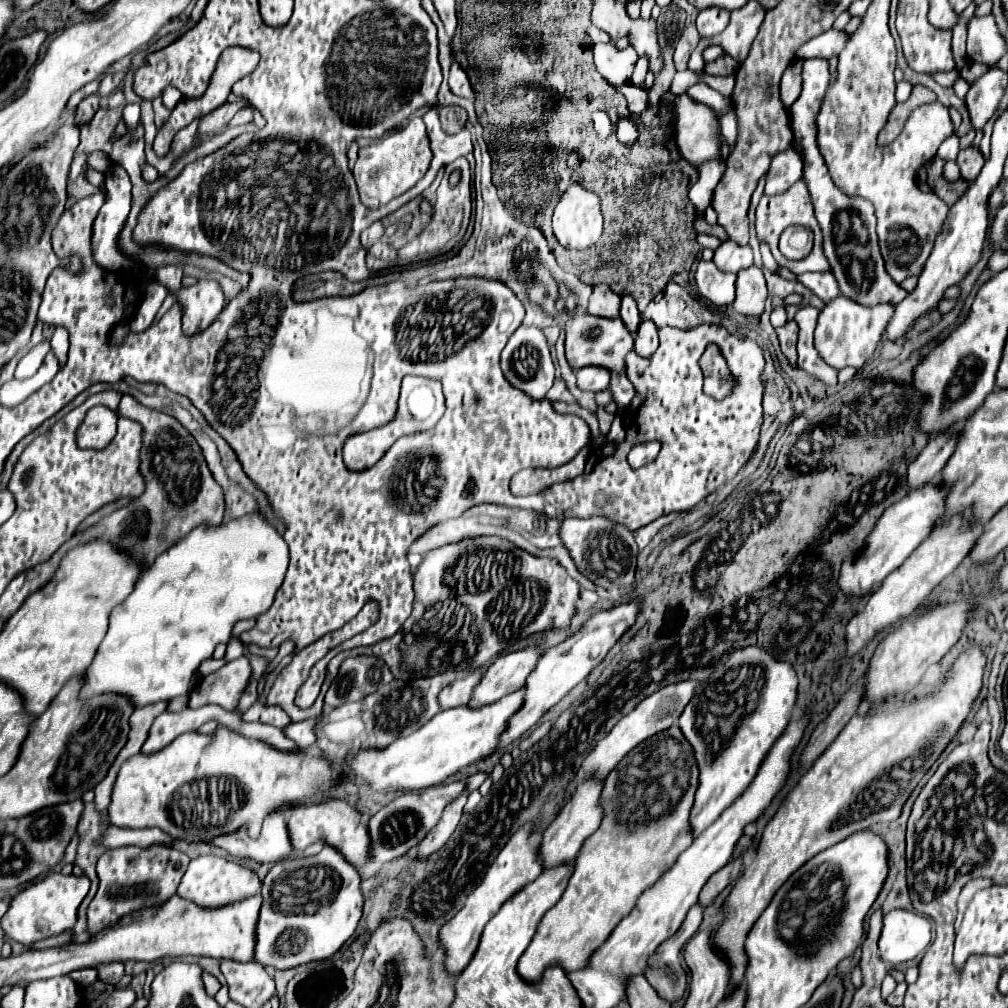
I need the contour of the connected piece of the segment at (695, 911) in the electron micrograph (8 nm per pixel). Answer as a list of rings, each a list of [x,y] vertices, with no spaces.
[[[695,904],[691,912],[687,914],[687,920],[683,922],[683,928],[679,928],[675,936],[659,944],[659,948],[647,960],[645,978],[655,988],[655,992],[669,1004],[679,1000],[685,994],[687,976],[685,976],[685,970],[681,968],[679,954],[681,954],[683,944],[697,932],[701,918],[703,918],[703,908]]]

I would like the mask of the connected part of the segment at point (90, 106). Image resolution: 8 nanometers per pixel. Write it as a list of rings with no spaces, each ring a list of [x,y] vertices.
[[[95,94],[95,96],[89,96],[87,100],[83,100],[81,104],[79,104],[79,108],[77,108],[77,112],[75,112],[75,124],[77,126],[83,126],[83,124],[87,124],[87,122],[91,122],[91,118],[95,116],[95,112],[99,110],[99,94]]]

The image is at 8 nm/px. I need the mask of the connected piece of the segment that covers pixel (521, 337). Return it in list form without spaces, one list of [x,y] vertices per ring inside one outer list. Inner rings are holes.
[[[529,326],[517,328],[517,332],[509,338],[507,346],[501,352],[501,370],[503,370],[503,376],[507,378],[507,382],[511,386],[515,386],[517,390],[525,392],[527,396],[531,396],[535,400],[545,398],[547,390],[553,386],[555,366],[551,362],[549,344],[547,344],[547,338],[543,336],[543,332],[537,328],[529,328]]]

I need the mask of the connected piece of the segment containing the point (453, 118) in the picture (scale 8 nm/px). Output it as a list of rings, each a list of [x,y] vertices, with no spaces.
[[[443,106],[443,108],[439,108],[439,118],[441,118],[441,126],[447,134],[457,134],[461,128],[465,128],[467,112],[459,106]]]

